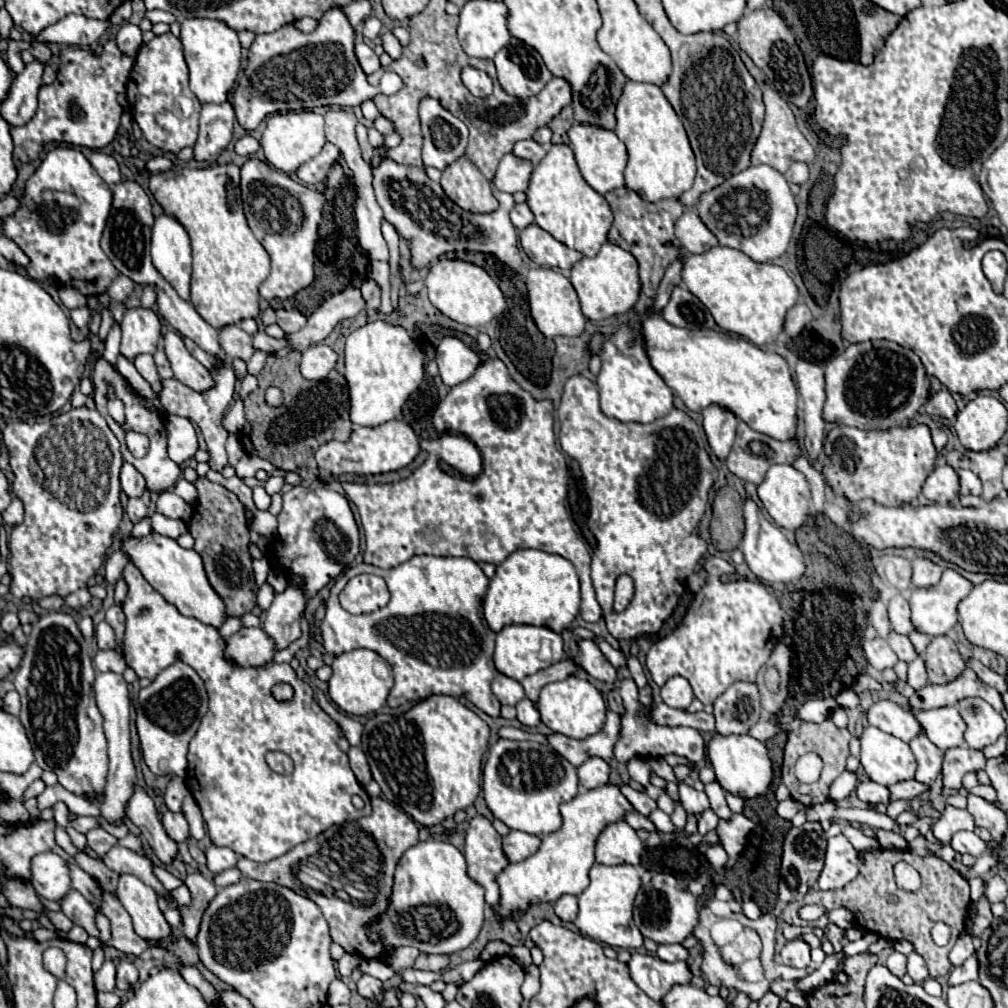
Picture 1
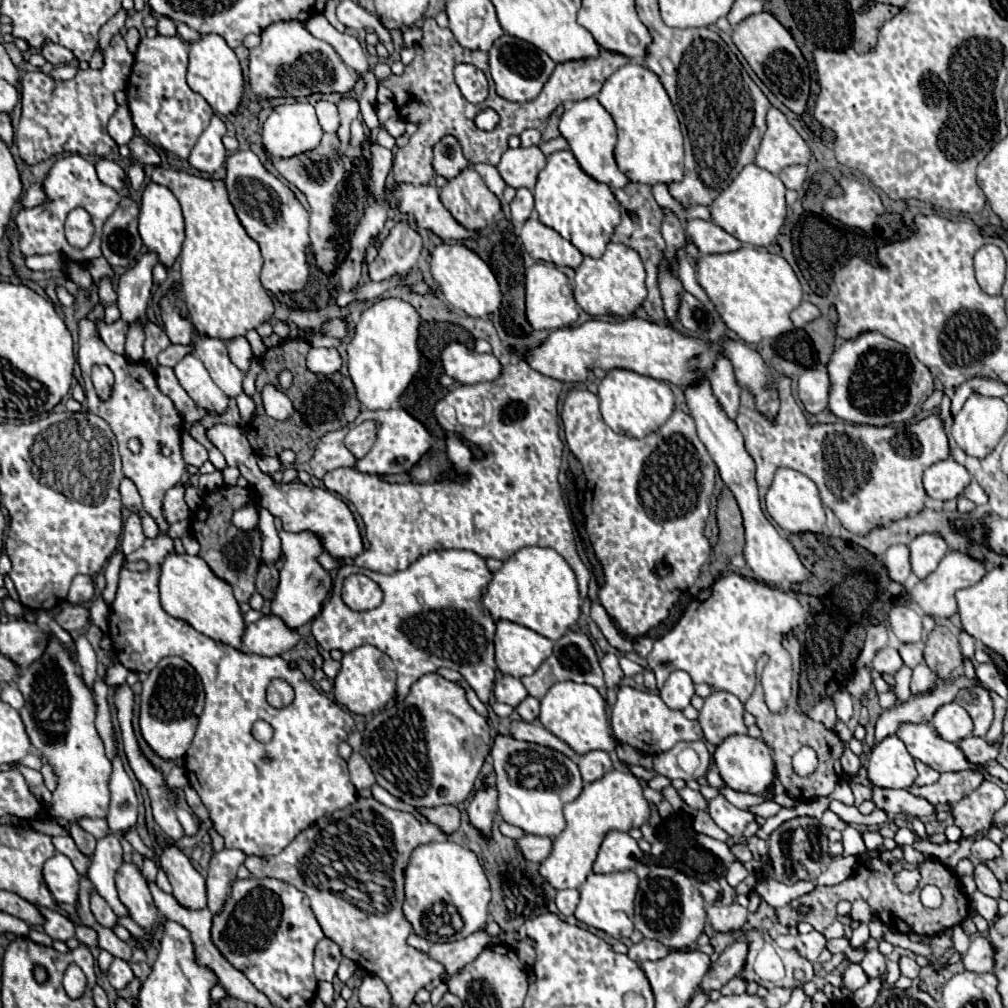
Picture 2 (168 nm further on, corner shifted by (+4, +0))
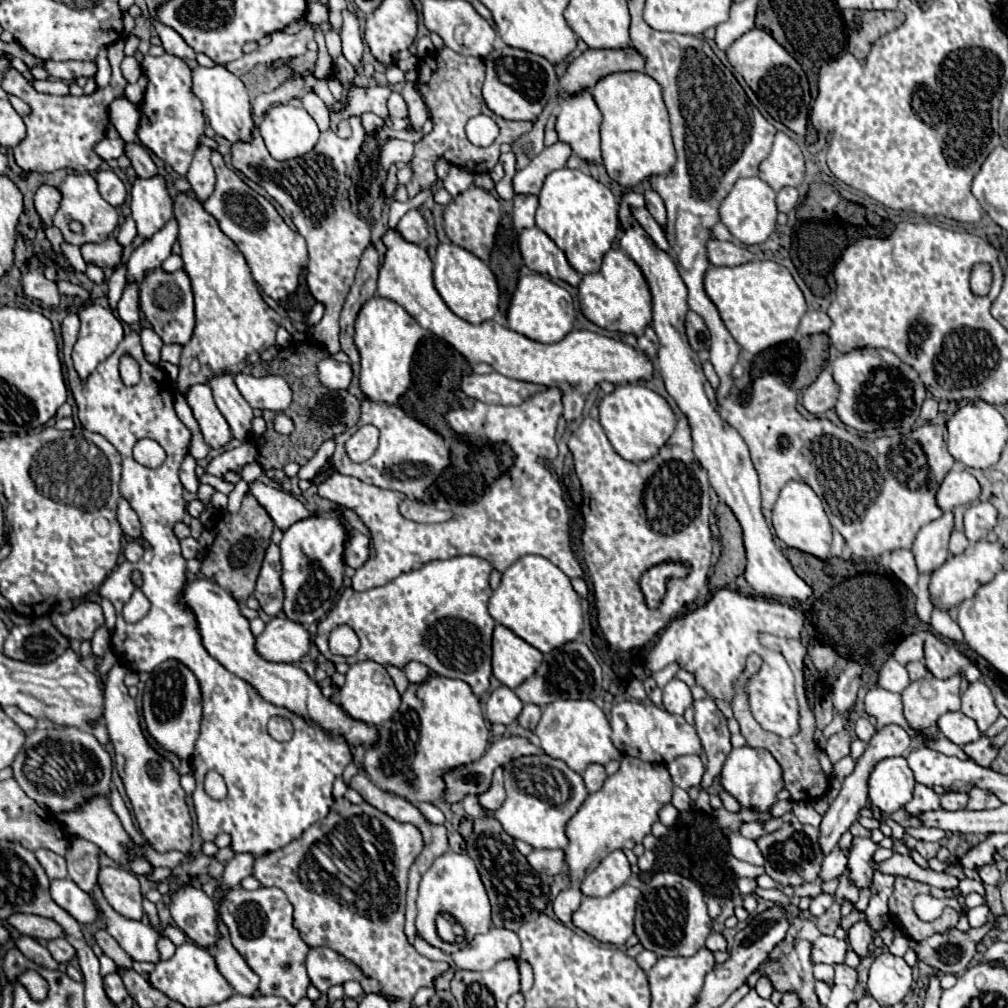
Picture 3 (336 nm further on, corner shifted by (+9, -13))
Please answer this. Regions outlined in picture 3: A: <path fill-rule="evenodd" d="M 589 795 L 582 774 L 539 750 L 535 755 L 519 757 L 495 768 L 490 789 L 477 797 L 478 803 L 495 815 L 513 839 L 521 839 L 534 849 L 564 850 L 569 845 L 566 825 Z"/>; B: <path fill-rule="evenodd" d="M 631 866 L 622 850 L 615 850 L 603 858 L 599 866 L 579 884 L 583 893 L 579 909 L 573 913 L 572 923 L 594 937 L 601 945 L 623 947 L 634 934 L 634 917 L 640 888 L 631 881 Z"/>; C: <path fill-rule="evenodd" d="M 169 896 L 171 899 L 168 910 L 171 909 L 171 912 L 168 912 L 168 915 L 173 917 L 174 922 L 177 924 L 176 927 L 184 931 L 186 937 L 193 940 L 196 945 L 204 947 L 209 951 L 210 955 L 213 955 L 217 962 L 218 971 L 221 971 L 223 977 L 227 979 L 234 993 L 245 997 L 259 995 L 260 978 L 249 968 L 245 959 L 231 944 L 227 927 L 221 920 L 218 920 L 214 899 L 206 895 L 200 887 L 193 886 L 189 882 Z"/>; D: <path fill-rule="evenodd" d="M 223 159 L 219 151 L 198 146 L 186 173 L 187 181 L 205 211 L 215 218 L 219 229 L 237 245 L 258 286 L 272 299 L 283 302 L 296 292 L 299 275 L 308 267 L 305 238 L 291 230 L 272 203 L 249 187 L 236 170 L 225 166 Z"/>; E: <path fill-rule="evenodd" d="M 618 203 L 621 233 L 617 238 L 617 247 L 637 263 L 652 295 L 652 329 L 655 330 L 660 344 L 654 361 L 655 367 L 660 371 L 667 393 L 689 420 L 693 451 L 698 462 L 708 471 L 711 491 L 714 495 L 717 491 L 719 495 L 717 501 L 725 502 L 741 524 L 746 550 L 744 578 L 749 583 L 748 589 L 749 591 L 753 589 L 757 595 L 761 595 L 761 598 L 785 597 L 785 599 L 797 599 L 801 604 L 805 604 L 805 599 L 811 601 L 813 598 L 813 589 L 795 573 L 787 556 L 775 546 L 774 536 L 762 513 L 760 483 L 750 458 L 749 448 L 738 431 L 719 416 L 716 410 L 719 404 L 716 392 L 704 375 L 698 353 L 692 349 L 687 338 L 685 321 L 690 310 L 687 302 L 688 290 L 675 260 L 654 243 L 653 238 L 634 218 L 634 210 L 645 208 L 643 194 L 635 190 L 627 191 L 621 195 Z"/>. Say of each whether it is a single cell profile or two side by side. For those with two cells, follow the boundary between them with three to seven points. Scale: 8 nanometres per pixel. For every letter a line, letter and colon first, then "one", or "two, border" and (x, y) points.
A: two, border (504, 766), (503, 785), (505, 800), (491, 813)
B: two, border (629, 882), (615, 888), (605, 896), (583, 896)
C: two, border (218, 920), (217, 930), (219, 938), (207, 949)
D: two, border (212, 151), (209, 160), (215, 174), (215, 185), (212, 193), (202, 202)
E: one

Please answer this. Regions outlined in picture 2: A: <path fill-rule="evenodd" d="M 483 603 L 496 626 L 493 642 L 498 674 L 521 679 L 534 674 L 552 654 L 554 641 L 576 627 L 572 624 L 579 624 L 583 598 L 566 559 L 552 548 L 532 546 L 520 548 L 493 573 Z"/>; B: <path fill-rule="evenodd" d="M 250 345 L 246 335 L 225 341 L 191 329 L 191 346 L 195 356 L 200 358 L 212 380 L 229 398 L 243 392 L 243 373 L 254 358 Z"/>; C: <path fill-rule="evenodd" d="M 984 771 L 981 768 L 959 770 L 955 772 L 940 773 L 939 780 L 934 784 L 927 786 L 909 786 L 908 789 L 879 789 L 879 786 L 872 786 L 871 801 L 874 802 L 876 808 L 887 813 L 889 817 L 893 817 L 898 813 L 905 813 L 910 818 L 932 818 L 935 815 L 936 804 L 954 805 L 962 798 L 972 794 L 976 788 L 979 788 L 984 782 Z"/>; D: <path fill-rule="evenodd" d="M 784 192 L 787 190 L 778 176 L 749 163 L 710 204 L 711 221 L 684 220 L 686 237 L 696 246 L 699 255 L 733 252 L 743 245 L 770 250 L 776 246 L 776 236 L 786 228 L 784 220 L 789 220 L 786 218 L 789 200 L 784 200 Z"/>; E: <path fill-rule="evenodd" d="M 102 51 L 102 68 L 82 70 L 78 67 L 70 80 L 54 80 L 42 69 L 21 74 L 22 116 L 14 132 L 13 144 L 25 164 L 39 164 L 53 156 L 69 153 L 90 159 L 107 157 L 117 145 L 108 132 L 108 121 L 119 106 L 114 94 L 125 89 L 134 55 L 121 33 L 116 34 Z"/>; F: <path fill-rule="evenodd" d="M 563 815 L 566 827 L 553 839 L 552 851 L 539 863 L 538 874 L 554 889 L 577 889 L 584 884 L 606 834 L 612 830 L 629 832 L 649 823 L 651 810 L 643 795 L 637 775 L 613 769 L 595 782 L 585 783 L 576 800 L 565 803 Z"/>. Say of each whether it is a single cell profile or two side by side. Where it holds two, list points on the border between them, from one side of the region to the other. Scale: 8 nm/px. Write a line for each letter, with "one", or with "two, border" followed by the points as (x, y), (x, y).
A: two, border (495, 623), (499, 619), (508, 619), (525, 625), (553, 641)
B: two, border (225, 341), (227, 356), (243, 372)
C: two, border (906, 790), (920, 797), (934, 805)
D: two, border (710, 221), (719, 225), (743, 244)
E: one
F: one

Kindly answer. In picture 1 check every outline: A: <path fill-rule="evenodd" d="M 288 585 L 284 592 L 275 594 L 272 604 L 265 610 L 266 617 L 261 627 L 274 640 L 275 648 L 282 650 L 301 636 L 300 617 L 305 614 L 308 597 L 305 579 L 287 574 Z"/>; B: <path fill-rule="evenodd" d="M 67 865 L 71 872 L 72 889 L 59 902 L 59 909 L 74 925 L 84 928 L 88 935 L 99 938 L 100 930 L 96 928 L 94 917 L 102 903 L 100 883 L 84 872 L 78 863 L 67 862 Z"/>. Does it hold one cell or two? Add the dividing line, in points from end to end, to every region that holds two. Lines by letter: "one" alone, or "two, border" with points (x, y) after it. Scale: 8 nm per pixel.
A: one
B: two, border (72, 889), (75, 889), (96, 911)

